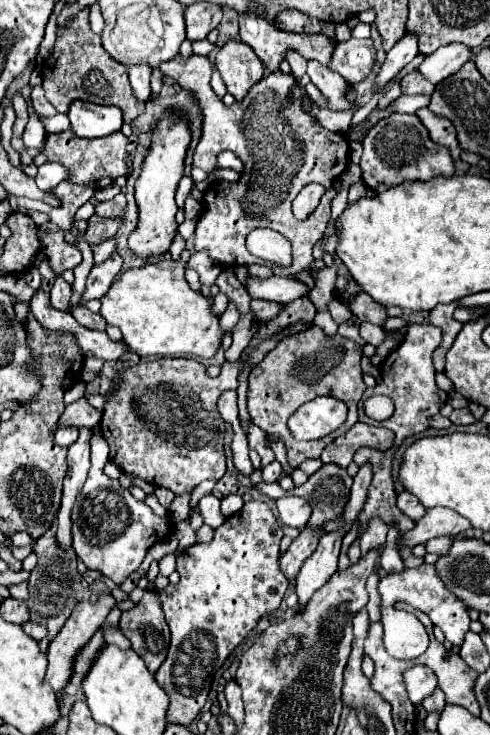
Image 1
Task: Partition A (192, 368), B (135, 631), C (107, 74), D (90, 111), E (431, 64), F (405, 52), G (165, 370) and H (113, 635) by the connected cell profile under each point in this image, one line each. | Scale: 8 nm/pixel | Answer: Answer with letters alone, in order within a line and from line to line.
A G
B
C
D
E
F
H

